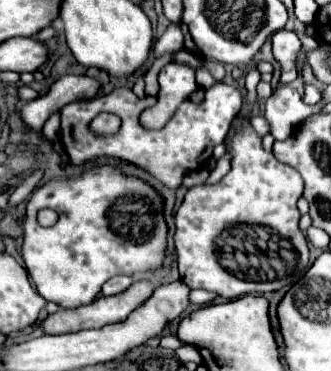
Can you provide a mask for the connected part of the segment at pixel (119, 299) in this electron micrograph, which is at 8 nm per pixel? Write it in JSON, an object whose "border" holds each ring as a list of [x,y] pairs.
{"border":[[[137,280],[133,282],[125,292],[119,292],[115,296],[101,296],[97,298],[95,302],[87,304],[87,306],[81,306],[81,308],[75,308],[75,310],[57,310],[55,314],[51,314],[43,324],[41,328],[47,332],[47,334],[65,334],[65,332],[79,332],[79,330],[87,330],[87,328],[101,328],[105,324],[113,324],[113,322],[121,322],[125,320],[135,308],[139,308],[155,290],[155,284],[151,284],[149,280]]]}

